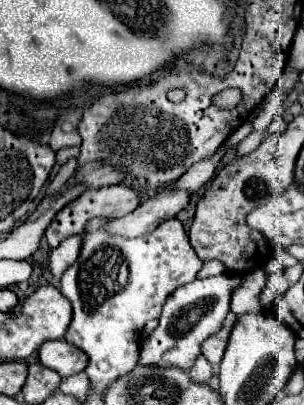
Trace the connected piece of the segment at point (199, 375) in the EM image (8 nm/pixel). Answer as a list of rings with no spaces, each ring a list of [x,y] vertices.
[[[199,356],[197,364],[193,364],[193,368],[189,370],[189,378],[195,384],[207,384],[211,376],[213,376],[213,366],[203,356]]]

